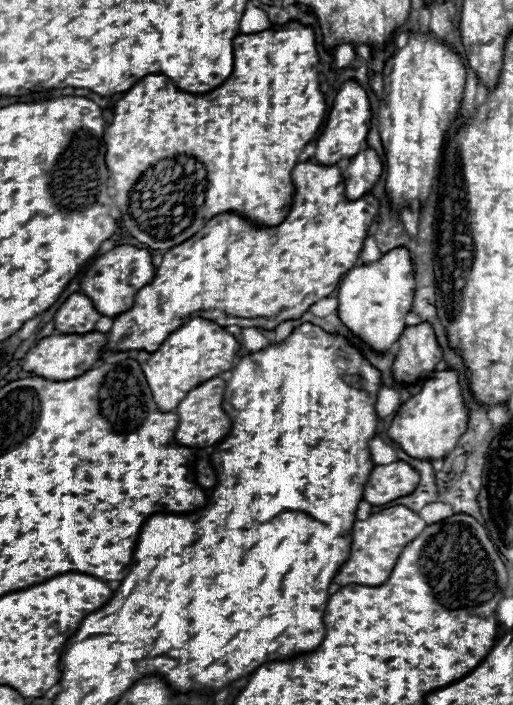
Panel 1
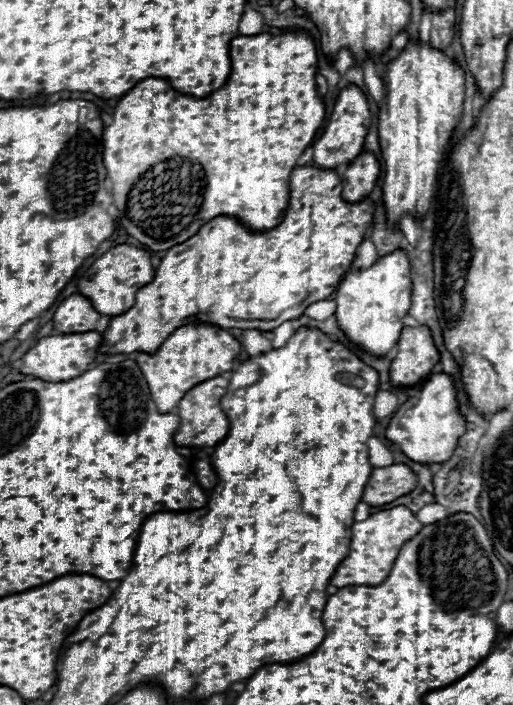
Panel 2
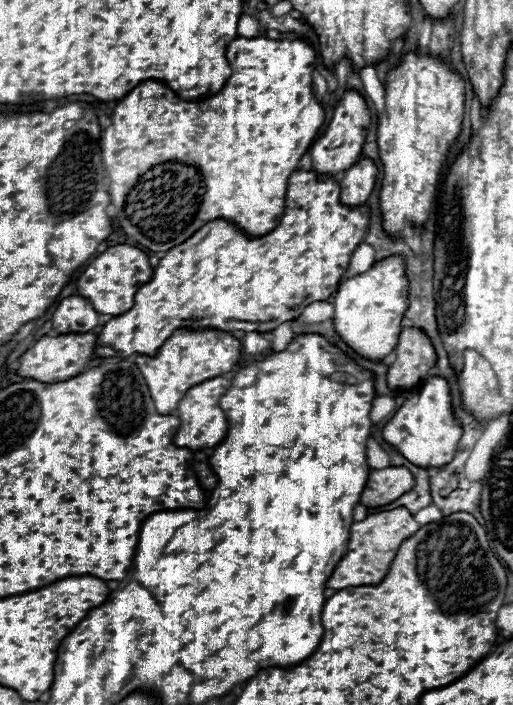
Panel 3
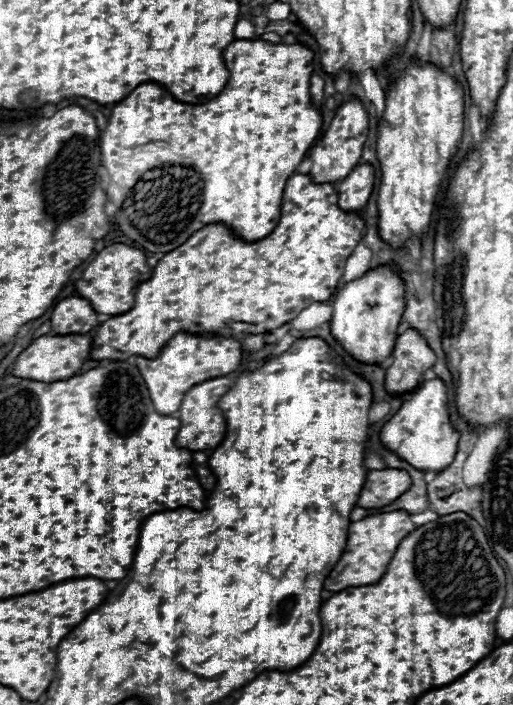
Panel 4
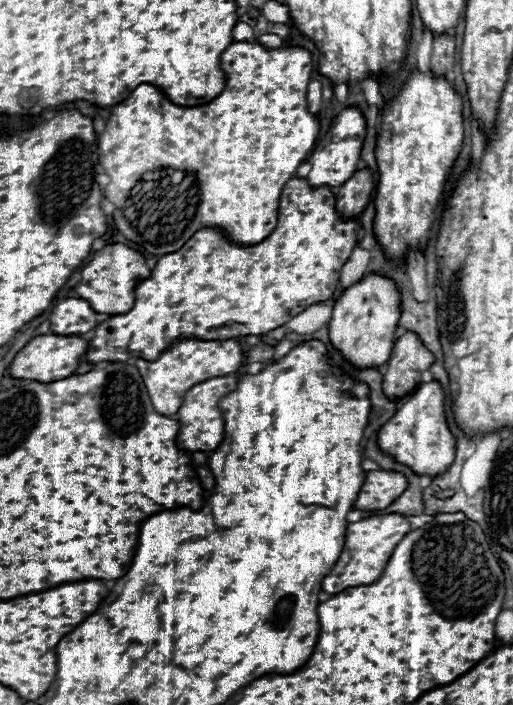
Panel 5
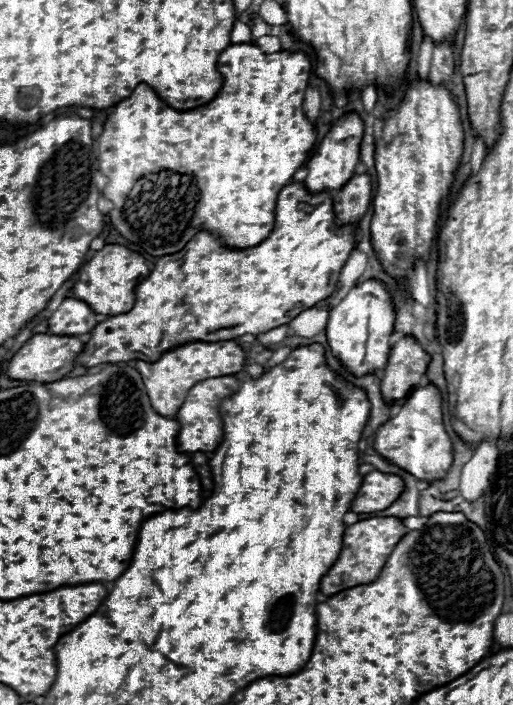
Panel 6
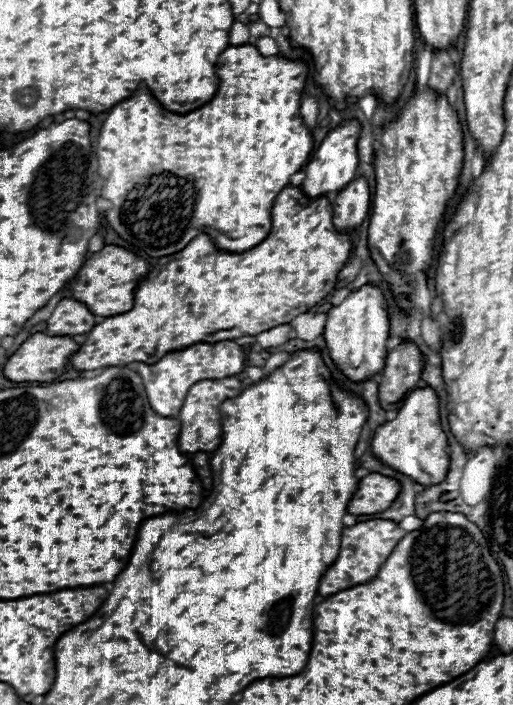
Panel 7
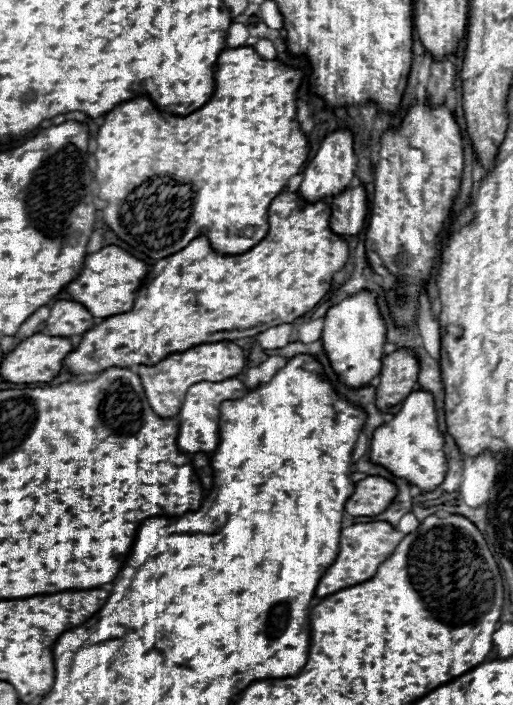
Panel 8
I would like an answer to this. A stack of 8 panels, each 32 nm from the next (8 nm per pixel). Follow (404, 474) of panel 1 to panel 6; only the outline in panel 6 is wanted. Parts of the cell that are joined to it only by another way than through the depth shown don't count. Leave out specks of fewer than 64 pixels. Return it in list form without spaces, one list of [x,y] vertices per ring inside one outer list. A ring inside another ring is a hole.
[[[370,472],[352,502],[352,512],[378,512],[388,508],[404,490],[404,480],[398,474]]]

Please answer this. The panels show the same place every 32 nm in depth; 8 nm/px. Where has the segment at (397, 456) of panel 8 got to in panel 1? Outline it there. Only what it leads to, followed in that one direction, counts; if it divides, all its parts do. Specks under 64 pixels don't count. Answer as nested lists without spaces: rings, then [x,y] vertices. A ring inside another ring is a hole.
[[[438,370],[432,372],[438,376],[426,378],[422,390],[404,402],[390,424],[388,436],[402,446],[402,450],[412,458],[446,458],[460,436],[468,428],[468,404],[464,400],[464,390],[458,382],[456,370]]]

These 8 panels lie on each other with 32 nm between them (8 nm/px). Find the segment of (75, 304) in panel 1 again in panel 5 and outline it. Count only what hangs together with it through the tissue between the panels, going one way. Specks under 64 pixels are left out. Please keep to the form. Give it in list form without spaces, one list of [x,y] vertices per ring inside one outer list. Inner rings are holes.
[[[66,298],[50,314],[50,330],[60,336],[86,334],[96,326],[96,312],[82,298]]]

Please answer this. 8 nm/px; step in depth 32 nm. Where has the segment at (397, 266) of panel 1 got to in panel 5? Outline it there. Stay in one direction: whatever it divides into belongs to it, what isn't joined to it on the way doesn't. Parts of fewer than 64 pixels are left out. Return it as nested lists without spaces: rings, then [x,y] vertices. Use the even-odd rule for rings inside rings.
[[[368,274],[362,280],[346,288],[334,308],[328,322],[330,340],[336,350],[356,368],[382,366],[394,348],[394,332],[400,320],[400,288],[396,282],[382,274]]]

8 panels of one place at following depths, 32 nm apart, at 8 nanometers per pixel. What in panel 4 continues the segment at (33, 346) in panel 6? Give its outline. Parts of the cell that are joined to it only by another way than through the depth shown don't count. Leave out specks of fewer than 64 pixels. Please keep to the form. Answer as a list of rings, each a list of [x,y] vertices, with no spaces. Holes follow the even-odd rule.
[[[66,334],[66,336],[40,336],[34,340],[16,360],[14,376],[30,378],[38,382],[56,382],[76,376],[82,364],[90,358],[92,336],[90,334]]]

